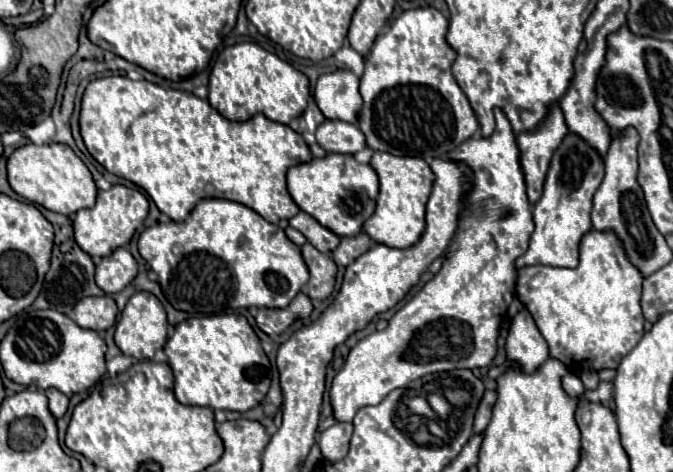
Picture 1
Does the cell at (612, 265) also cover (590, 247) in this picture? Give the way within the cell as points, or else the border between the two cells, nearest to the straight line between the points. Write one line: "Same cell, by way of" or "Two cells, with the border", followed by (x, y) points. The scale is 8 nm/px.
Same cell, by way of (602, 250)

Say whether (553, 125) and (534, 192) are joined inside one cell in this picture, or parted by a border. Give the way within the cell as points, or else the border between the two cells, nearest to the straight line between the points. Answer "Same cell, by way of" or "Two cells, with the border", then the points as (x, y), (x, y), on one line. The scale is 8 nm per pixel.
Same cell, by way of (533, 145), (532, 193)

